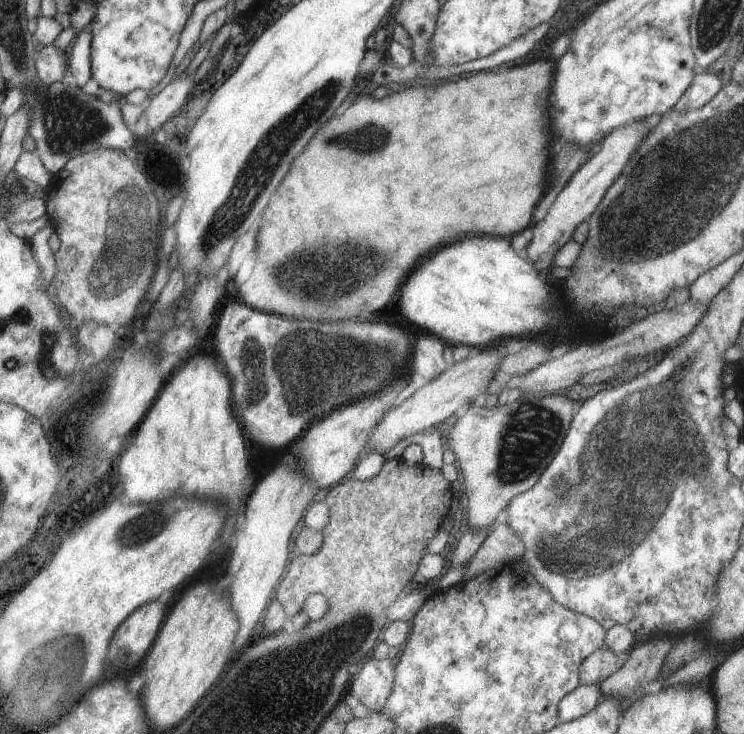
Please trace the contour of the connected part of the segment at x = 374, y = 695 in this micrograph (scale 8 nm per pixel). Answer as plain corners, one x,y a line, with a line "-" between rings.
370,658
357,667
358,674
355,674
348,693
356,696
370,711
381,711
394,686
396,674
392,660

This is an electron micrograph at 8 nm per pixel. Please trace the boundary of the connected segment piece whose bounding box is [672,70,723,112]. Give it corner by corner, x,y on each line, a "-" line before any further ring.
704,70
698,76
694,76
693,84
672,109
674,112
698,110
698,108
706,106
720,92
722,86
722,80
718,75

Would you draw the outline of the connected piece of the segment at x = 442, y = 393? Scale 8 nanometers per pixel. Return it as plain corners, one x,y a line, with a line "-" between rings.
498,347
493,351
487,348
480,349
480,353
472,358
464,359
454,363
446,371
439,374
433,382
426,383
424,386
415,390
406,400
396,404
378,422
374,432
370,433
368,446
377,453
388,452
395,444
402,442
408,436
426,432
426,430
437,427
454,413
460,413
469,408
473,403
479,403
485,394
486,388
497,375
498,362
502,358

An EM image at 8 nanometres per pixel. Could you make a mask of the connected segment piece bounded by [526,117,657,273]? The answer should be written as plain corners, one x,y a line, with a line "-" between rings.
646,117
638,121
626,122
618,128
614,128
601,142
600,150
593,153
592,158
586,164
581,165
574,176
566,183
566,186
563,187
548,209
544,219
535,223
532,227
532,240
526,246
526,254
530,254
530,262
534,263
534,268
539,273
553,267
552,262
558,249
572,239
576,226
583,220
587,220
588,216
598,208
606,190
622,174
628,160
638,150
640,142
648,136
648,132
655,125
656,120
657,118
654,117

